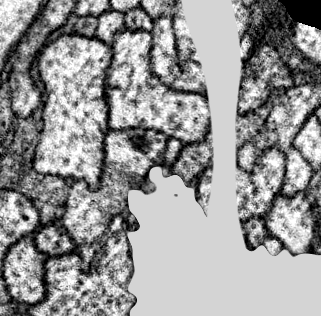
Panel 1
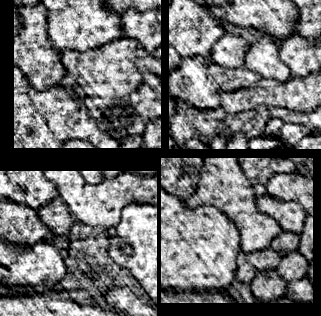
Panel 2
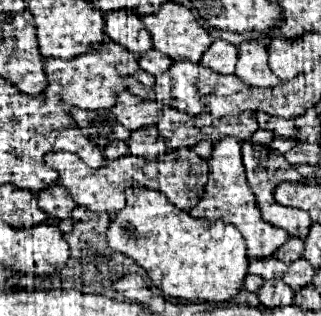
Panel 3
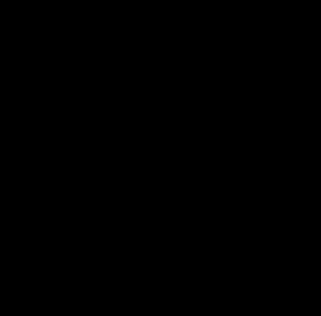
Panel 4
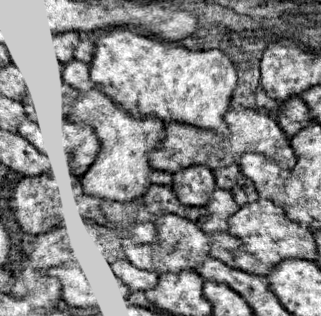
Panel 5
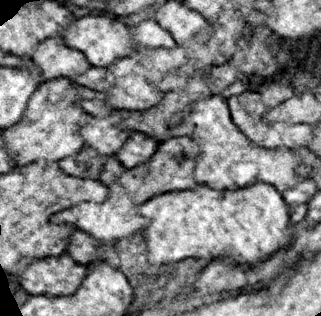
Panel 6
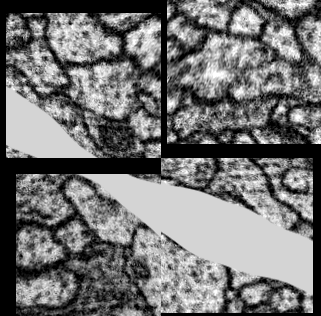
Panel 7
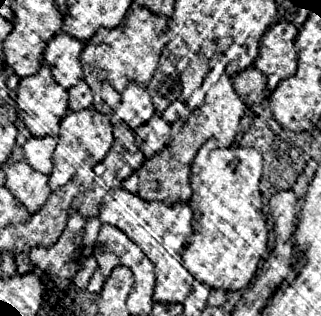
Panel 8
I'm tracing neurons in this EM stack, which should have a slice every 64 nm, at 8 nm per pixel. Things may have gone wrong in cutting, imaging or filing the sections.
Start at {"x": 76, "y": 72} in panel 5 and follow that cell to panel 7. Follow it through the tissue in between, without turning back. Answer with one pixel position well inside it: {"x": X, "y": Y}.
{"x": 258, "y": 294}

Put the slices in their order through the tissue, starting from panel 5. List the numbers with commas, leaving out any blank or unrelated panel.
5, 1, 6, 8, 3, 2, 7

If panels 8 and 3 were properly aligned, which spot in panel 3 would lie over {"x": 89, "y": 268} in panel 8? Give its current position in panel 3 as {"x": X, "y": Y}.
{"x": 291, "y": 155}

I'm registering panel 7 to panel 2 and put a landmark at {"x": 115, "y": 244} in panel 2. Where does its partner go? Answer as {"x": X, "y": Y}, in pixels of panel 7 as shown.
{"x": 127, "y": 260}

